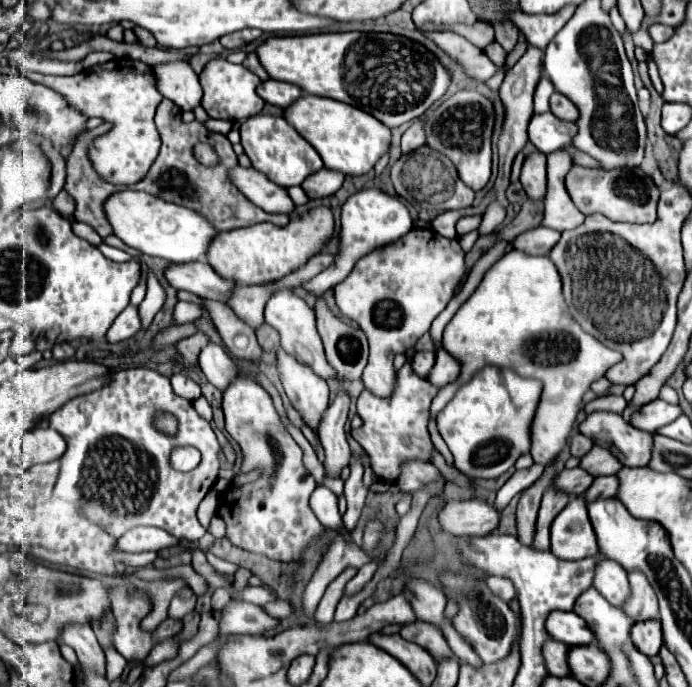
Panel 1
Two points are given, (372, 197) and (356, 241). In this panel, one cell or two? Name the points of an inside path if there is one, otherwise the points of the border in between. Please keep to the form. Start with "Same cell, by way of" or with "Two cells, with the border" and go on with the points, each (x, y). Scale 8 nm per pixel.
Same cell, by way of (370, 243)

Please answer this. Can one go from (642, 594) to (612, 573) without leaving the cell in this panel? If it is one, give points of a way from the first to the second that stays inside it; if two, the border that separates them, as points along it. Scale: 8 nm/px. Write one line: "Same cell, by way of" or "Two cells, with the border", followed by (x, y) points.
Two cells, with the border (622, 608), (625, 607), (625, 604), (628, 602), (629, 596), (631, 595), (630, 582), (628, 581), (627, 572)

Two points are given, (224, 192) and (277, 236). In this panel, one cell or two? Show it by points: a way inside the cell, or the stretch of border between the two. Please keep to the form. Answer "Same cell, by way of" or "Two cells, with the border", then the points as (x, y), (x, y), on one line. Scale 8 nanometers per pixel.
Two cells, with the border (221, 232), (233, 231), (234, 229), (241, 229), (265, 222), (273, 223), (277, 226), (286, 226), (291, 219)

